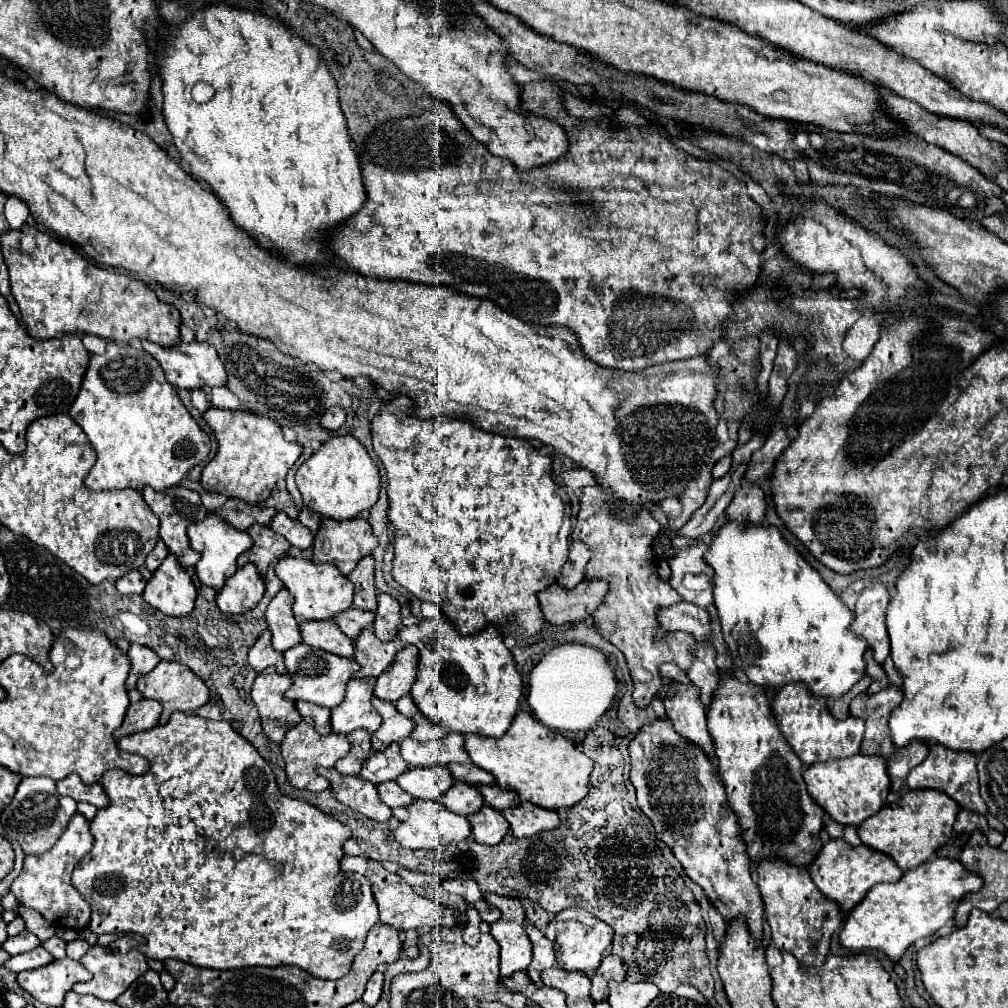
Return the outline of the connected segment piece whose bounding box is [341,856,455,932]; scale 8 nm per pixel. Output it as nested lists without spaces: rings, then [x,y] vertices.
[[[343,856],[341,870],[357,872],[371,880],[371,888],[373,888],[375,900],[379,904],[379,914],[381,914],[383,924],[389,924],[401,932],[405,932],[409,928],[435,928],[435,926],[453,928],[455,926],[455,916],[453,916],[451,908],[447,908],[445,904],[439,904],[435,900],[429,900],[425,896],[419,896],[417,892],[411,890],[411,886],[401,876],[385,870],[381,862],[375,862],[371,858],[363,858],[363,856]]]

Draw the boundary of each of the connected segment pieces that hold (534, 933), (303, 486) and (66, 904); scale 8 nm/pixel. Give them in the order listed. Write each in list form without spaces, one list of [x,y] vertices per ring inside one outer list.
[[[529,926],[527,928],[527,934],[533,942],[533,960],[527,968],[527,974],[529,978],[533,980],[533,984],[537,986],[543,986],[541,982],[541,972],[547,970],[547,968],[553,968],[555,966],[555,946],[551,940],[547,940],[539,928],[535,926]]]
[[[355,436],[329,438],[303,466],[299,466],[295,478],[305,504],[323,518],[355,518],[359,512],[369,510],[379,496],[379,470]]]
[[[75,814],[65,828],[65,834],[57,840],[57,846],[49,850],[49,854],[41,856],[25,856],[23,870],[19,878],[11,884],[11,892],[19,900],[19,904],[37,910],[43,918],[53,922],[55,926],[65,926],[73,930],[83,930],[91,920],[91,908],[85,902],[85,898],[77,892],[77,888],[71,884],[71,872],[73,868],[91,852],[93,848],[93,836],[89,832],[89,822]]]

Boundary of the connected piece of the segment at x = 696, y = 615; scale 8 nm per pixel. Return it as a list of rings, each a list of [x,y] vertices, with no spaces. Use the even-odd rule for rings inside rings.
[[[677,602],[669,608],[661,608],[657,620],[663,630],[681,628],[693,634],[697,640],[711,640],[711,620],[705,608],[699,608],[691,602]]]

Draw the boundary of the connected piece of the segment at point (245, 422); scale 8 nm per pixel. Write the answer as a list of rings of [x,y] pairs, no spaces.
[[[209,408],[203,418],[219,444],[215,458],[205,466],[201,474],[201,484],[207,492],[241,498],[245,502],[259,502],[261,494],[265,492],[267,498],[277,482],[287,476],[289,468],[301,456],[301,446],[297,442],[287,442],[279,422],[269,416],[249,414],[245,410]]]

